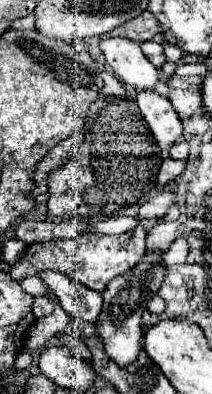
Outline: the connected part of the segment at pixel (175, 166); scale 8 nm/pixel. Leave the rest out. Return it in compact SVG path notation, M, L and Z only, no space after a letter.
M165 158L159 170L159 184L169 184L171 180L177 180L179 174L183 172L185 162L181 160L173 160L173 158Z

